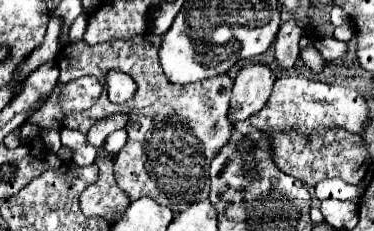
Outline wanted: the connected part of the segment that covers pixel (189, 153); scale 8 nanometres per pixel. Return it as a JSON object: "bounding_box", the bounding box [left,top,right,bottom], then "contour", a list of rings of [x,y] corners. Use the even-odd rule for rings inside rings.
{"bounding_box":[55,32,233,212],"contour":[[[147,32],[135,40],[119,40],[119,44],[95,44],[75,42],[59,50],[55,62],[59,64],[59,82],[75,80],[83,74],[95,76],[105,84],[105,74],[109,70],[127,72],[137,82],[137,94],[133,100],[121,104],[111,104],[107,100],[107,90],[101,92],[95,106],[75,116],[67,116],[67,128],[89,132],[89,128],[115,114],[127,114],[129,122],[127,144],[117,154],[115,180],[119,188],[129,196],[131,202],[139,198],[153,198],[157,204],[171,208],[173,212],[183,212],[189,204],[207,200],[209,196],[209,176],[207,168],[213,156],[231,138],[233,126],[227,120],[229,98],[231,98],[231,78],[227,74],[203,80],[199,84],[171,84],[159,64],[159,48],[163,36]]]}

